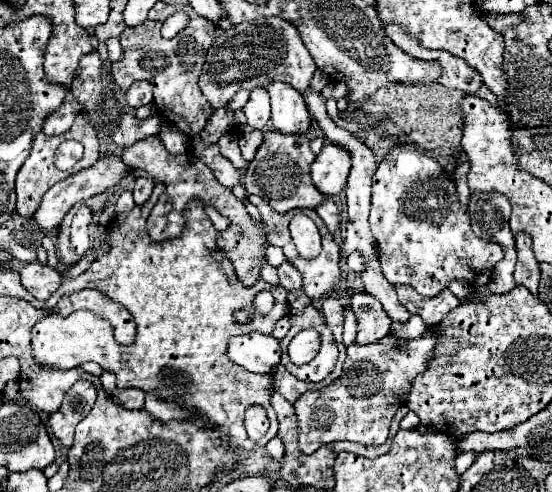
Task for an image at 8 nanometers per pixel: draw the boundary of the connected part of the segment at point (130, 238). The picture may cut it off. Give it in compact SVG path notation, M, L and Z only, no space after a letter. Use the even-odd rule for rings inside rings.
M156 183L154 193L142 207L118 213L106 231L110 251L100 255L82 277L64 279L64 285L56 291L58 295L68 295L84 287L100 289L132 313L138 329L136 341L128 347L104 347L104 337L92 335L88 341L76 337L80 345L70 345L70 337L64 337L64 329L60 329L60 315L48 313L32 329L34 357L40 365L52 369L74 369L78 363L96 361L102 369L116 373L118 387L152 391L156 397L190 411L196 419L212 423L228 437L230 447L236 451L262 447L278 431L276 413L270 405L274 393L272 377L242 369L226 357L224 349L232 335L250 329L270 333L274 323L288 311L288 291L266 281L252 285L252 289L240 285L232 263L216 249L216 229L204 210L195 210L195 221L186 223L186 231L180 237L162 243L152 241L144 225L160 193L164 193L164 183ZM262 289L272 291L276 299L268 315L252 313L252 297ZM238 311L250 313L250 321L238 323ZM250 405L262 405L268 411L270 431L260 441L250 441L244 429L244 411Z

